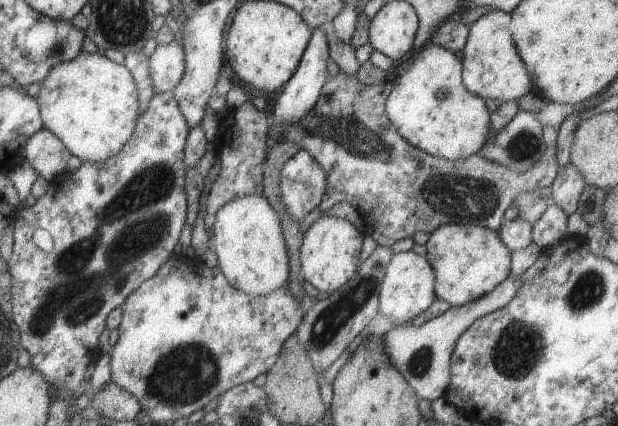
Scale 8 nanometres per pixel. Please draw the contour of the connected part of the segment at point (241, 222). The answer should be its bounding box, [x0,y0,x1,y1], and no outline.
[209,196,289,297]

